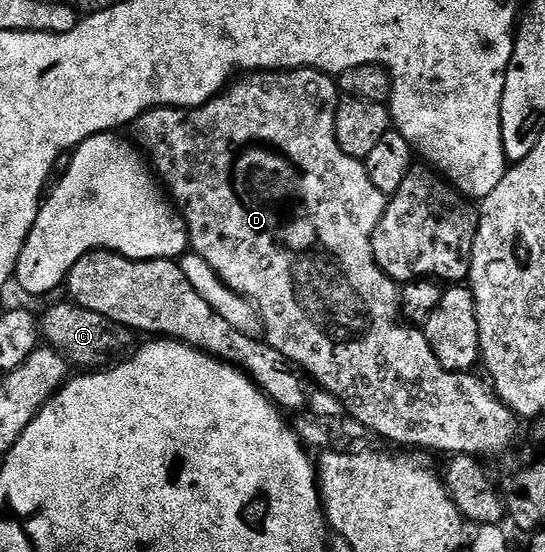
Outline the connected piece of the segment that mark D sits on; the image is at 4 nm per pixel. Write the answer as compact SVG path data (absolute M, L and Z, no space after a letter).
M321 70L247 72L236 77L226 89L209 99L204 106L188 110L160 106L157 110L147 110L133 123L136 138L134 141L138 149L149 159L154 173L161 179L170 201L183 215L190 249L197 256L201 256L201 260L205 260L205 264L209 264L213 272L217 272L217 276L230 290L255 305L259 311L261 330L267 343L277 348L277 352L289 356L289 360L293 360L293 364L301 367L304 375L314 385L333 392L333 396L341 400L348 415L365 424L375 438L396 442L399 445L396 447L399 448L414 448L419 452L440 450L443 456L467 454L471 458L480 460L499 458L502 454L510 452L511 445L519 434L520 419L499 400L499 397L493 393L492 387L482 377L474 378L476 375L471 372L458 374L441 368L437 356L433 356L433 348L429 348L429 340L424 336L422 329L400 321L400 287L376 264L371 247L371 237L385 212L389 198L388 195L377 192L377 188L373 188L373 180L369 180L369 172L360 159L345 156L345 152L341 152L341 144L337 144L335 135L335 117L340 101L341 95L336 79Z

